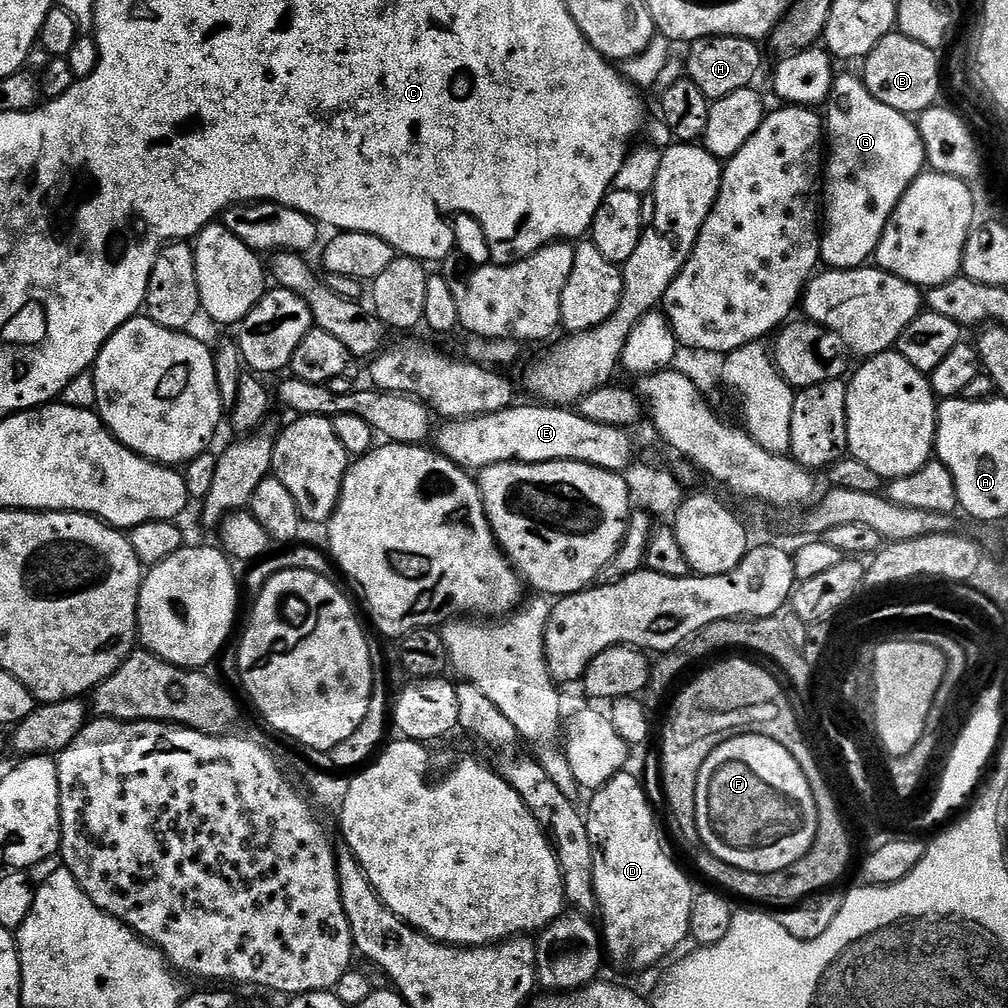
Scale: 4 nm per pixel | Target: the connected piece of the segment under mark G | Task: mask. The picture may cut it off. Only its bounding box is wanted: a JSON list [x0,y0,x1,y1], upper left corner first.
[820,75,926,269]

